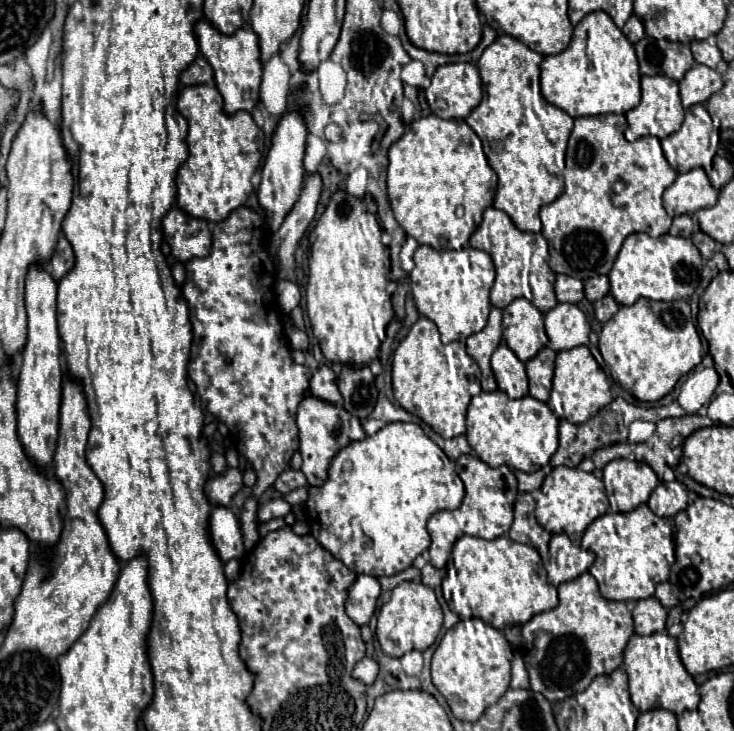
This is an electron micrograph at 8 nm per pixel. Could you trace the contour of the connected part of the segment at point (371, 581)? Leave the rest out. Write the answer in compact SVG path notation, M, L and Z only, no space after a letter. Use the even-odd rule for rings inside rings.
M358 576L358 582L350 588L350 598L346 600L346 612L358 626L368 624L368 620L374 616L376 600L380 594L380 584L372 576Z

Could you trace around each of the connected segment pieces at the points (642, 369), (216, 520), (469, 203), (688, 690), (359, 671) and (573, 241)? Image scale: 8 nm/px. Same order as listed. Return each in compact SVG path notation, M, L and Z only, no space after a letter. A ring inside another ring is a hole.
M640 298L632 306L620 306L618 314L602 326L598 348L612 378L644 402L664 398L702 360L700 336L686 300L654 302Z
M216 506L210 516L210 538L222 562L244 554L242 530L236 514L228 506Z
M434 114L414 120L404 136L390 146L388 152L388 196L394 210L394 218L406 230L408 236L416 238L418 244L432 246L434 250L460 250L468 244L474 228L482 220L484 208L492 206L492 192L496 192L498 176L490 168L480 138L464 120L442 120Z
M666 629L650 636L634 634L624 650L624 670L630 680L630 698L640 712L664 708L680 714L686 710L694 710L700 702L699 686L686 672L678 654L676 638L672 638Z
M360 660L352 672L352 676L362 680L366 686L370 686L376 680L376 674L378 674L378 662L376 660Z
M600 114L582 116L574 120L574 128L566 150L566 170L564 170L564 194L552 204L542 206L542 236L550 246L550 268L556 274L568 274L578 280L586 280L598 274L608 274L618 250L628 234L646 232L658 238L670 230L672 218L662 206L662 192L674 182L678 172L668 164L660 148L660 140L654 136L638 138L629 142L624 136L627 127L623 114Z

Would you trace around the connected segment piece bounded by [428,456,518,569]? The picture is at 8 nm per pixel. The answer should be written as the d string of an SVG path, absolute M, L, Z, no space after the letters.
M460 456L456 460L456 472L466 486L466 496L456 510L440 510L428 520L428 532L432 536L430 544L430 564L438 569L444 568L450 558L454 542L464 536L480 536L484 540L494 540L508 534L512 526L512 508L518 496L516 476L508 466L492 468L474 456Z

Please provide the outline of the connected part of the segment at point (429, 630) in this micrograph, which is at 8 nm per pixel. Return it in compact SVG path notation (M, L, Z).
M402 582L392 590L390 600L378 612L376 638L384 654L400 658L410 650L424 652L428 646L434 644L434 640L440 634L440 628L442 628L442 608L436 600L434 590L420 582Z

